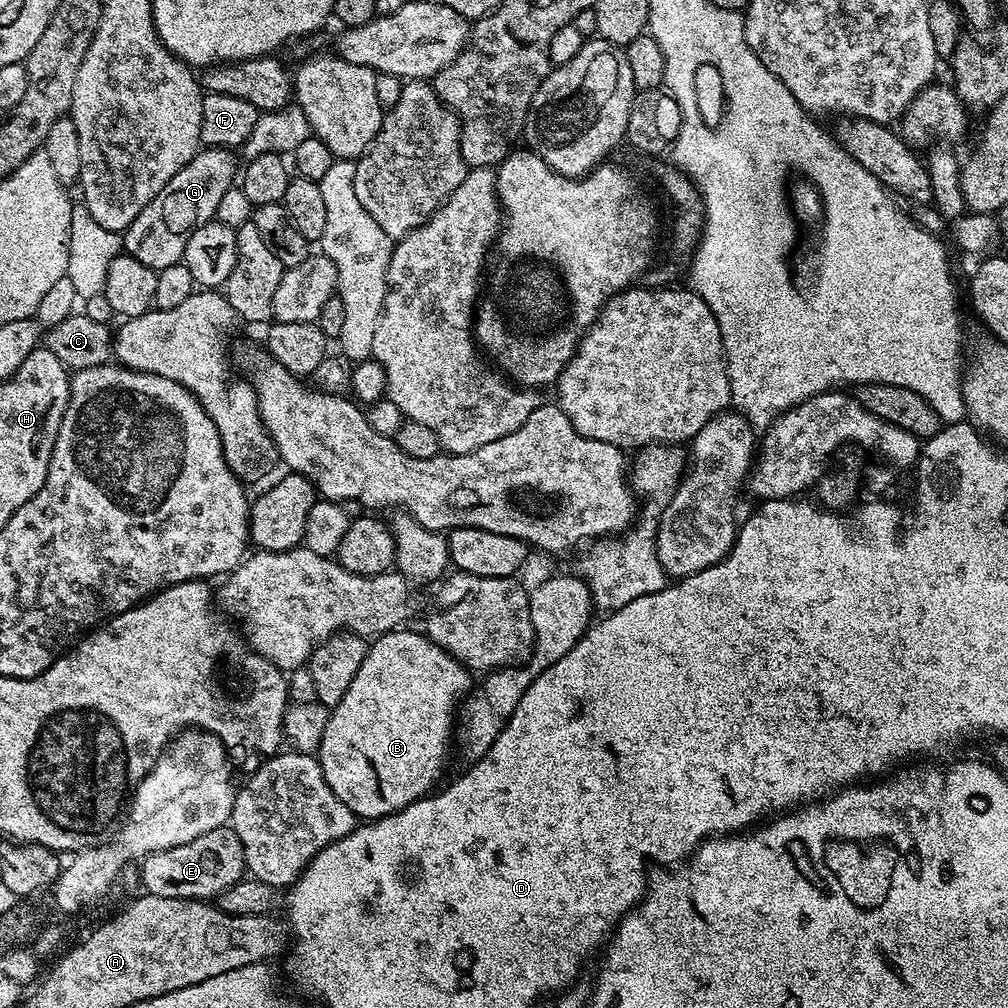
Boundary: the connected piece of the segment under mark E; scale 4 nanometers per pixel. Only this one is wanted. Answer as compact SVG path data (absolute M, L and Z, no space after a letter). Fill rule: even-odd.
M231 826L210 830L210 834L202 834L202 838L194 838L194 842L182 846L158 850L145 856L139 868L143 891L147 895L203 901L218 898L227 888L237 884L246 872L242 842Z

